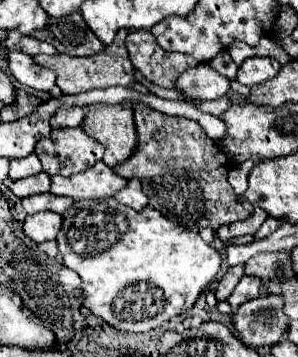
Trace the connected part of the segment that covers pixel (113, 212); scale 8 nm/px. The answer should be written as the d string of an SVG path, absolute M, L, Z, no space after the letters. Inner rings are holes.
M116 198L76 202L64 216L56 242L60 254L64 256L64 264L78 272L82 278L84 304L108 324L128 332L154 330L190 310L200 294L216 280L222 264L218 250L206 244L200 232L170 222L150 206L146 206L142 212L134 212L120 204Z

